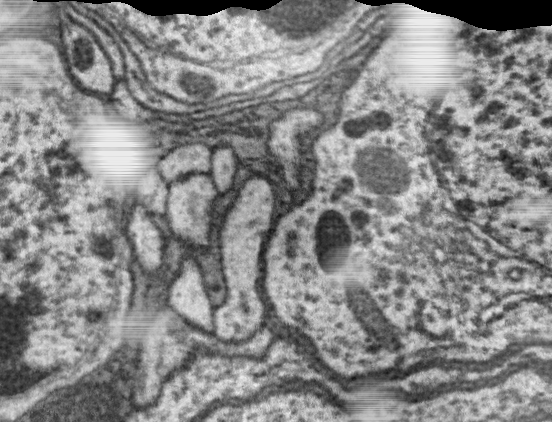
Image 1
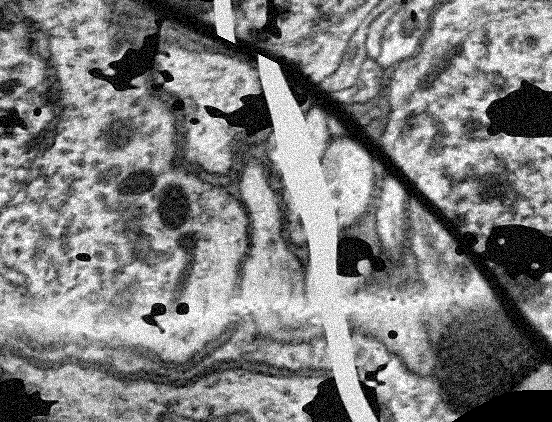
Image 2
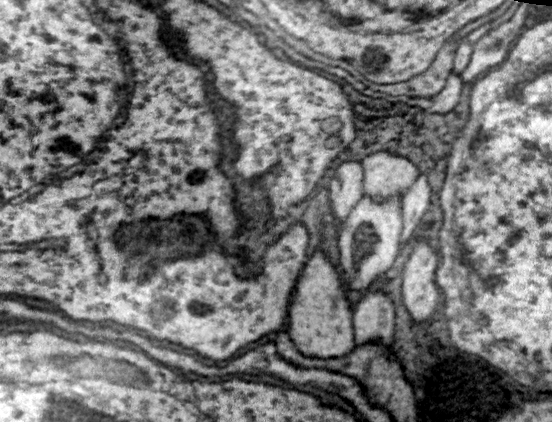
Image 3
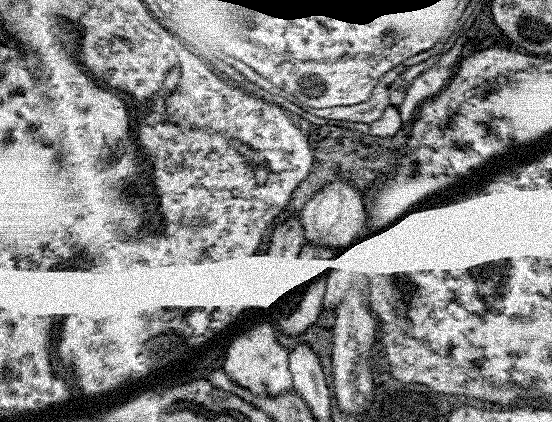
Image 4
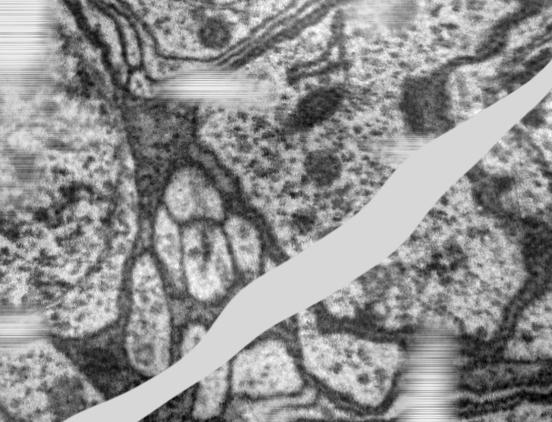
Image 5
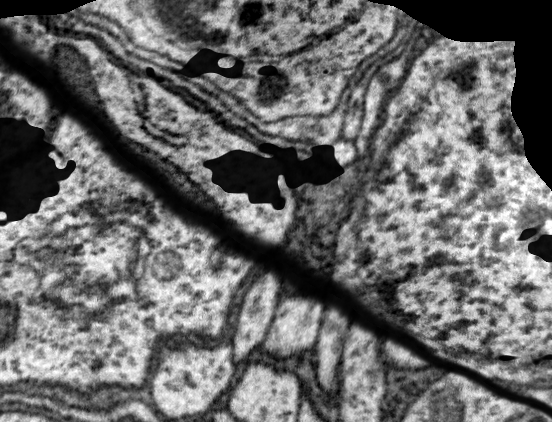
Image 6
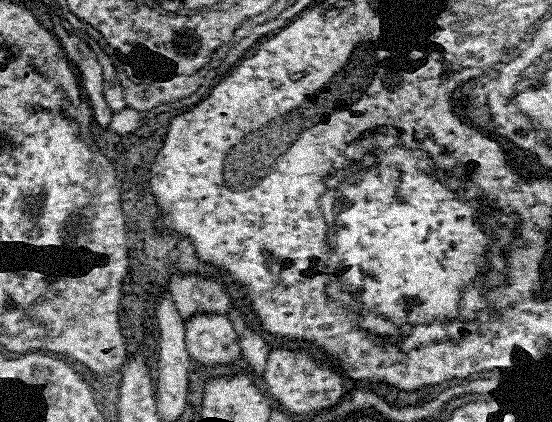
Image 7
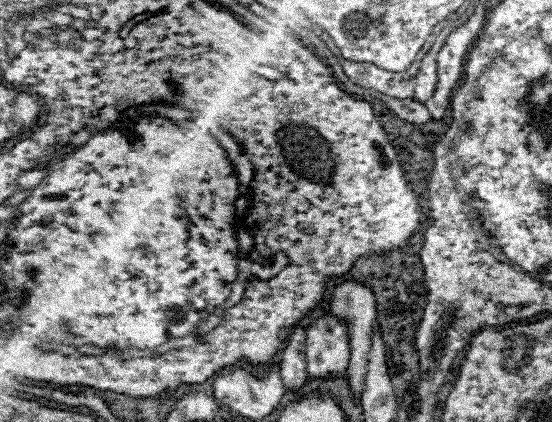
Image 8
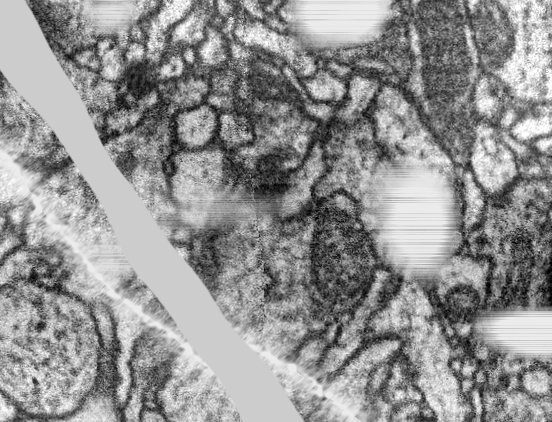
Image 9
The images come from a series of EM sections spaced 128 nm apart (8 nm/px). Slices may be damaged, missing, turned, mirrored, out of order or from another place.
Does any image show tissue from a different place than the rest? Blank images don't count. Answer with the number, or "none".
9

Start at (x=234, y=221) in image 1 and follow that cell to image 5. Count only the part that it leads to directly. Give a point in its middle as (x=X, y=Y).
(x=265, y=369)

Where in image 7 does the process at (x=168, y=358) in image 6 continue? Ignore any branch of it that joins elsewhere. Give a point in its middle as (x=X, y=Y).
(x=296, y=379)

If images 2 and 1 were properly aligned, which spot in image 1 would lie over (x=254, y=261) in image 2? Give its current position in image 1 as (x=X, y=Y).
(x=259, y=305)

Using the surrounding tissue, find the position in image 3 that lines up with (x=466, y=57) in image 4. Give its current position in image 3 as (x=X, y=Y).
(x=526, y=28)

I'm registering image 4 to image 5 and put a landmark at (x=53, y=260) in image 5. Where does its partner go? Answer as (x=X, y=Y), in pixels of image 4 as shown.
(x=452, y=313)

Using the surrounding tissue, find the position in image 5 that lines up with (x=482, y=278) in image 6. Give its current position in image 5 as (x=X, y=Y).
(x=10, y=230)

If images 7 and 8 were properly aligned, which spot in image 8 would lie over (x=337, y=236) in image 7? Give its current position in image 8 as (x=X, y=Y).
(x=209, y=226)

